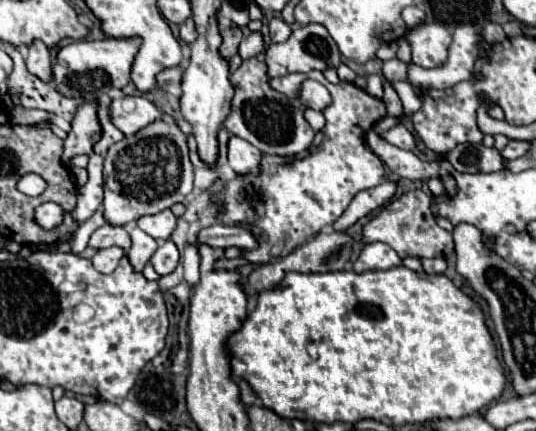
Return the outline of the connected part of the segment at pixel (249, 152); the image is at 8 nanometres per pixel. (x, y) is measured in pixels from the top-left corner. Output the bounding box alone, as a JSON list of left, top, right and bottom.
[228,135,260,173]

